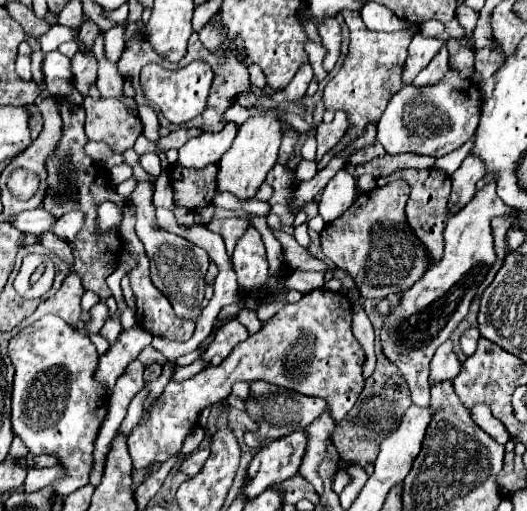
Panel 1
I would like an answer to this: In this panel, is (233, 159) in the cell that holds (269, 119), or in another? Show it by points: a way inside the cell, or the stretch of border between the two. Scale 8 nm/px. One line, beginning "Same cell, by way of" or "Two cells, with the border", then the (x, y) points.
Same cell, by way of (248, 145)

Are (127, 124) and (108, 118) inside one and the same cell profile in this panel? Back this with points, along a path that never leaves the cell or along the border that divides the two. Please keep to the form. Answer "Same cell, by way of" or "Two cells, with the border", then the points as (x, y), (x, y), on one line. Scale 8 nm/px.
Same cell, by way of (115, 129)

